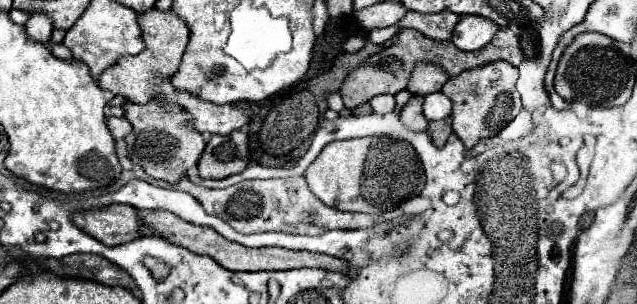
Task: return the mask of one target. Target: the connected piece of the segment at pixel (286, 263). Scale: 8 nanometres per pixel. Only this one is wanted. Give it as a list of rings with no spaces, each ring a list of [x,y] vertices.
[[[151,211],[143,215],[143,221],[147,221],[147,225],[151,225],[151,231],[159,233],[161,237],[165,237],[167,241],[181,245],[185,249],[191,249],[199,255],[209,255],[213,257],[219,265],[223,265],[229,271],[283,271],[283,269],[301,269],[301,267],[319,267],[319,269],[327,269],[327,271],[339,271],[339,273],[347,273],[349,263],[339,259],[339,257],[329,257],[323,253],[309,253],[309,251],[289,251],[289,249],[281,249],[281,247],[261,247],[261,249],[249,249],[243,247],[239,243],[227,241],[223,239],[215,229],[211,227],[201,227],[201,225],[193,225],[189,221],[183,221],[181,217],[169,213],[169,211]]]

